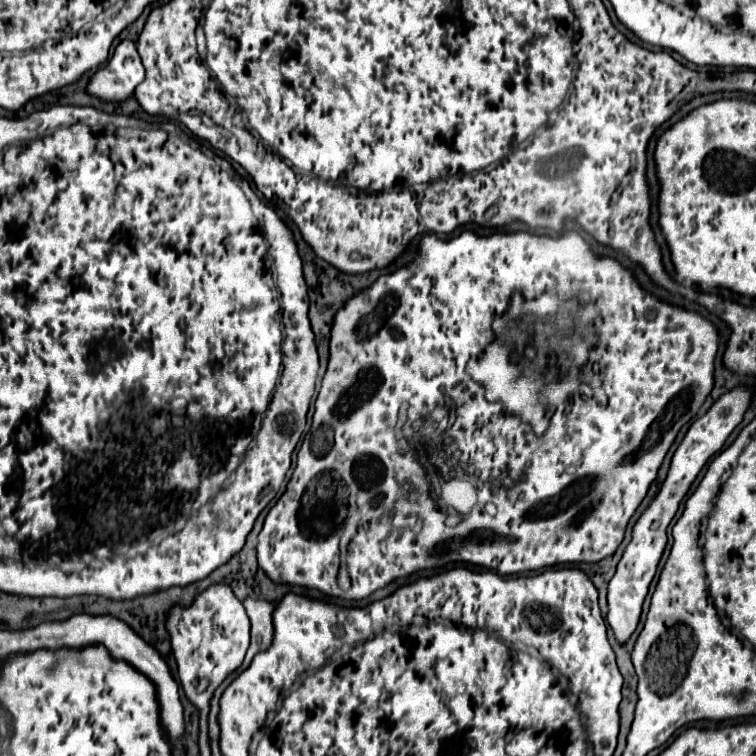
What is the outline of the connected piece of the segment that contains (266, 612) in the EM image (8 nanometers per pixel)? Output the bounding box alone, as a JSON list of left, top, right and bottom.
[238,598,274,670]

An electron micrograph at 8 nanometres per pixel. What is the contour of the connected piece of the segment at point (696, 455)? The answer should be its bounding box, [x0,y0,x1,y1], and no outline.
[606,386,752,642]

